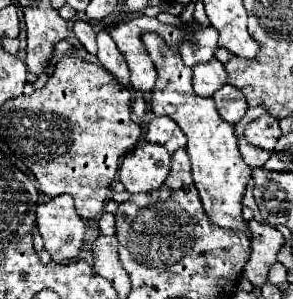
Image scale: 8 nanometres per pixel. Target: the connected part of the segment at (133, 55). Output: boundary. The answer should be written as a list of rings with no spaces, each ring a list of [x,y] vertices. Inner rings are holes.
[[[135,17],[135,19],[119,21],[115,25],[109,25],[107,31],[129,65],[131,85],[135,87],[135,91],[141,91],[141,93],[149,93],[153,89],[157,73],[155,73],[151,57],[147,55],[147,49],[143,49],[139,35],[145,31],[155,31],[161,37],[165,37],[167,45],[177,49],[181,45],[183,35],[187,33],[185,29],[163,25],[155,17]]]

